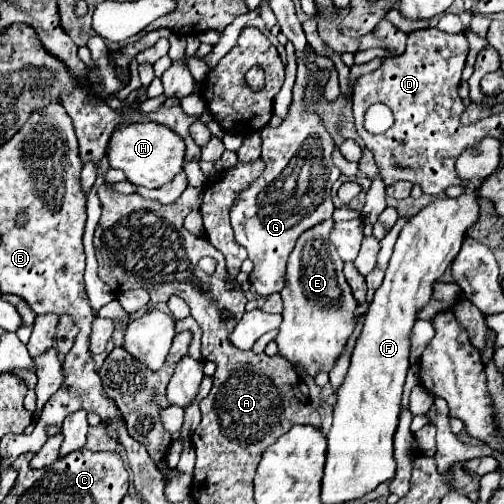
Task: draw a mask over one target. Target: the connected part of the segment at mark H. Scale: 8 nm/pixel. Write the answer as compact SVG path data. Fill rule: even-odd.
M135 122L117 128L111 134L107 146L109 166L123 170L131 184L145 188L161 188L163 184L171 182L173 176L177 176L183 170L183 154L185 154L183 140L167 126L155 122Z

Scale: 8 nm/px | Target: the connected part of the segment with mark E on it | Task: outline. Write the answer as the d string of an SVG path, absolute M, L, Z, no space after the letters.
M325 220L315 228L305 230L289 254L283 298L283 322L275 338L279 354L285 356L293 366L299 364L309 376L325 370L329 372L345 348L357 318L355 318L355 298L343 276L343 262L329 238L333 220Z

